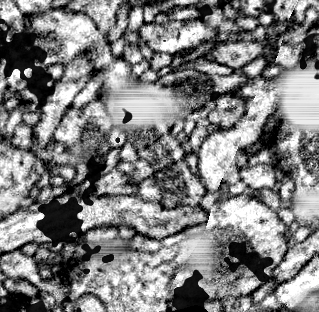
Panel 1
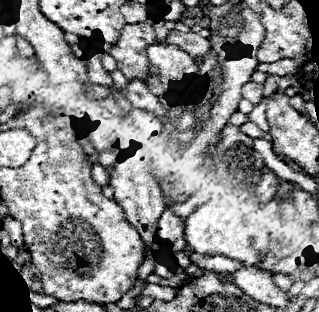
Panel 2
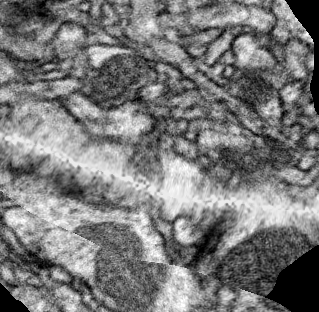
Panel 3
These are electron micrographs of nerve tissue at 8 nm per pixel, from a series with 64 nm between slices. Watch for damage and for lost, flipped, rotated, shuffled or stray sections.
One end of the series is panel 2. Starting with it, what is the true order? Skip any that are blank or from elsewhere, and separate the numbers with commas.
2, 1, 3

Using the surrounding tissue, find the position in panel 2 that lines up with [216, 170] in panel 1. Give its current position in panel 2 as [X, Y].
[200, 216]

